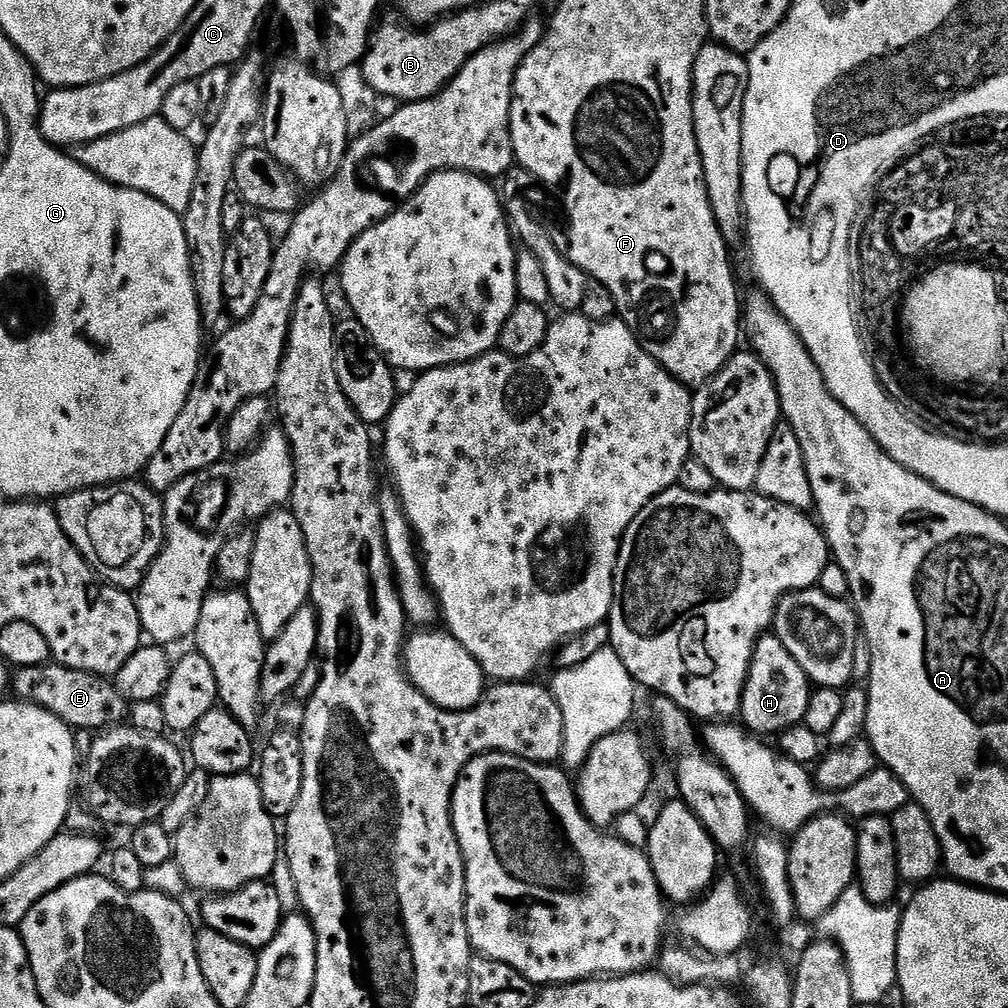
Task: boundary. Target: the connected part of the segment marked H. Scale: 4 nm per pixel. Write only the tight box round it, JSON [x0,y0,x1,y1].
[739,635,813,737]

